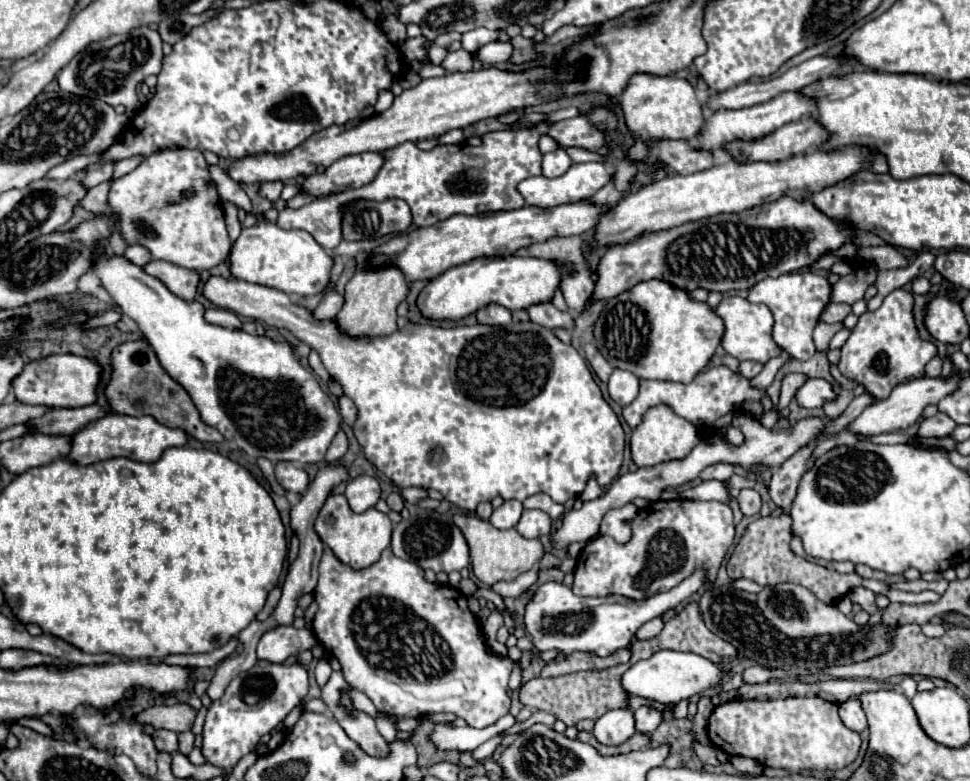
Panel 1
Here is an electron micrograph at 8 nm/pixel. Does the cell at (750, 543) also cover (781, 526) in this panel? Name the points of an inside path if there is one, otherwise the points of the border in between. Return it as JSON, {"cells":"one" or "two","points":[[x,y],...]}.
{"cells":"one","points":[[757,545],[769,533]]}

